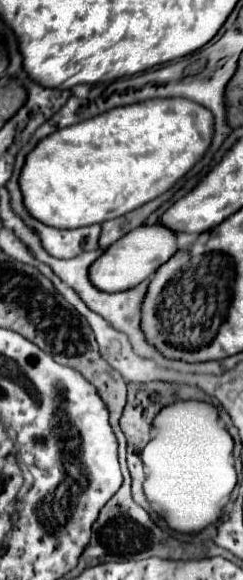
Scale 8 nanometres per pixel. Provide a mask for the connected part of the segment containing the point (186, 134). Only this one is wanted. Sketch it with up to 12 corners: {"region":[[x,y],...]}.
{"region":[[147,99],[27,155],[29,213],[123,217],[205,155],[211,111]]}

